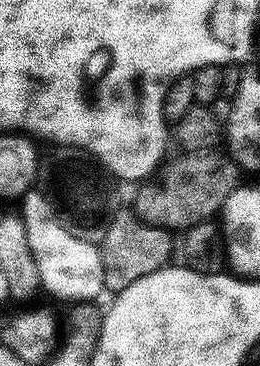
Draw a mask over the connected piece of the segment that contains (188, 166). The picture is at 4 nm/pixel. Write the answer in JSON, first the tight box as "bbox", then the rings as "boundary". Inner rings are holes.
{"bbox":[139,151,242,230],"boundary":[[[189,151],[179,154],[172,161],[169,159],[147,181],[148,193],[139,208],[143,217],[160,226],[176,226],[179,230],[187,230],[199,220],[207,219],[223,209],[225,198],[241,183],[242,169],[231,155],[223,156],[216,151]]]}

